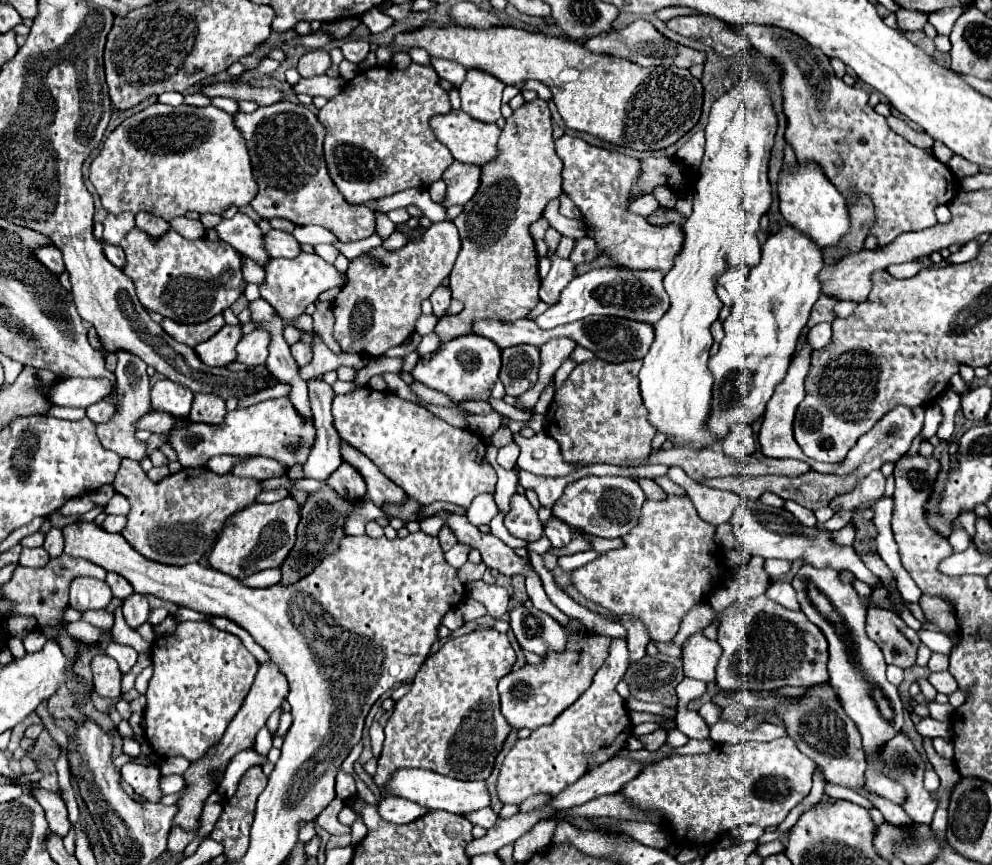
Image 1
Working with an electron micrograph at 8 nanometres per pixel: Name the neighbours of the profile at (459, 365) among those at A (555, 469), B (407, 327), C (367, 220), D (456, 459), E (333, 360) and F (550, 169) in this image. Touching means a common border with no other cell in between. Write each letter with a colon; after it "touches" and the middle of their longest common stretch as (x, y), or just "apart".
A: apart
B: apart
C: apart
D: apart
E: apart
F: touches (455, 337)

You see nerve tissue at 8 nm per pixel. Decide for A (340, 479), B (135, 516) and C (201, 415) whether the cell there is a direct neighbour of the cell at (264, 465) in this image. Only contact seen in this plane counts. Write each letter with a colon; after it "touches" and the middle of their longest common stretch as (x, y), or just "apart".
A: apart
B: touches (245, 476)
C: apart

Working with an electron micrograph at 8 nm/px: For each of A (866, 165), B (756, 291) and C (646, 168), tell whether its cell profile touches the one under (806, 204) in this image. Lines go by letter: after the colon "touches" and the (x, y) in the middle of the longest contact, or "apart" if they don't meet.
A: touches (827, 179)
B: touches (806, 236)
C: apart

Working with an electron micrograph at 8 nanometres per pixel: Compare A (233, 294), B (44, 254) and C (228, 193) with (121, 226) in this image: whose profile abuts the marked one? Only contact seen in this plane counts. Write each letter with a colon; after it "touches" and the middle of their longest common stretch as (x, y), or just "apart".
A: touches (125, 234)
B: apart
C: touches (122, 212)

